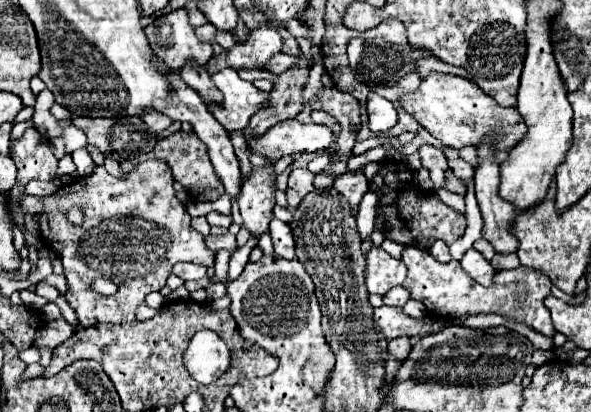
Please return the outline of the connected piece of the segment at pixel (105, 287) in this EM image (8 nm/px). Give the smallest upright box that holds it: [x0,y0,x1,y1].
[92,280,116,296]

